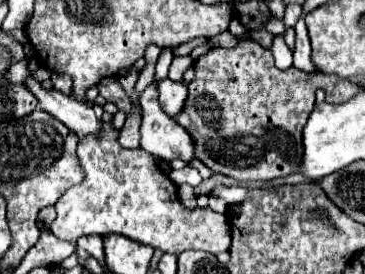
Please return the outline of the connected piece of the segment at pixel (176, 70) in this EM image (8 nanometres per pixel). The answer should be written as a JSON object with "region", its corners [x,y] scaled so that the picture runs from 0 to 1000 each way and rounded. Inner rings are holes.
{"region":[[[518,201],[512,208],[479,208],[474,230],[468,230],[468,245],[463,245],[463,281],[474,296],[501,296],[501,266],[523,237],[529,237],[529,215]]]}

